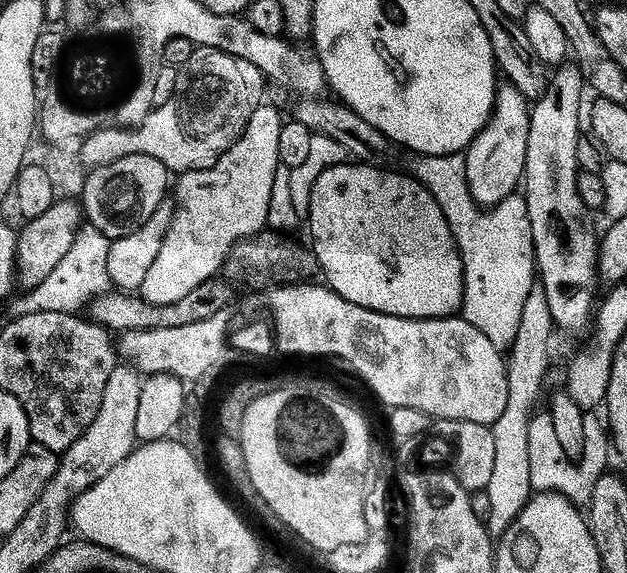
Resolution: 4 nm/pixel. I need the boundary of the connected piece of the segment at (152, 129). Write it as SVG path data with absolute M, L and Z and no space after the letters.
M195 46L189 60L177 68L175 74L175 91L171 93L168 100L162 101L158 106L152 108L151 113L137 125L136 128L120 128L118 126L100 126L94 132L88 132L82 137L79 147L79 157L88 169L97 166L105 166L109 162L117 162L117 158L125 158L129 154L149 154L149 158L157 158L167 167L168 173L182 174L191 171L192 168L207 168L218 160L221 154L225 154L232 146L241 138L241 134L245 130L245 126L249 126L249 118L253 118L253 110L257 110L260 104L264 103L263 84L265 85L265 77L261 70L257 70L257 66L253 66L253 62L245 62L245 58L237 58L233 54L225 54L221 50L210 46Z

